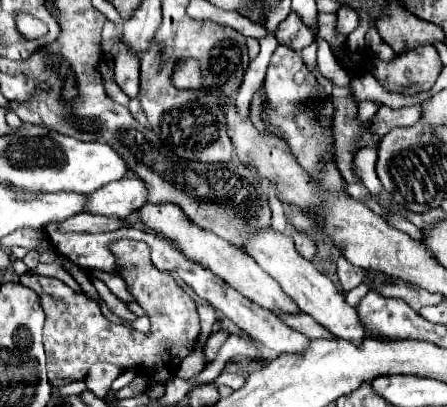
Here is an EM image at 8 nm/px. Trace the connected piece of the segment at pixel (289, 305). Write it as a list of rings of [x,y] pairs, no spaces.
[[[147,201],[147,205],[143,205],[139,209],[139,217],[141,217],[145,227],[149,227],[155,233],[165,235],[169,241],[173,241],[185,257],[189,257],[191,261],[203,265],[205,269],[209,269],[217,277],[221,277],[225,283],[229,283],[243,297],[251,299],[259,307],[269,309],[269,311],[285,311],[285,313],[295,313],[297,311],[297,305],[283,293],[283,289],[277,285],[277,281],[271,279],[245,251],[231,245],[227,239],[217,237],[209,229],[203,229],[203,227],[195,225],[191,219],[187,219],[187,215],[183,213],[183,209],[179,209],[179,205],[175,205],[175,203],[157,203],[155,205],[155,203]]]

